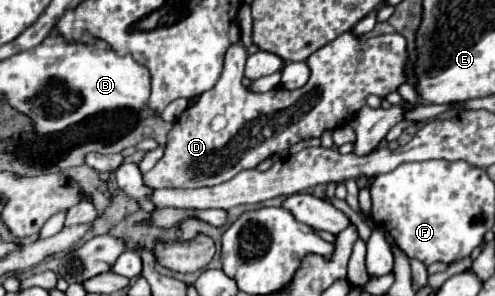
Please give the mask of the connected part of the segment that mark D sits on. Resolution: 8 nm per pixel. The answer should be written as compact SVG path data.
M347 31L347 33L343 33L341 37L337 37L335 41L327 43L325 47L321 47L319 51L315 51L315 53L307 59L307 63L309 63L309 67L311 67L311 77L309 77L309 81L307 81L307 85L305 85L303 89L287 91L287 89L281 87L281 89L267 91L267 93L251 93L251 91L247 91L247 89L241 85L241 81L243 81L243 63L245 63L245 57L247 57L247 51L243 49L243 45L235 45L235 47L229 49L229 53L227 53L227 57L225 57L225 65L223 65L221 79L217 81L217 85L215 85L213 89L209 89L207 93L203 93L191 107L187 107L187 109L183 111L183 115L177 119L177 123L173 125L173 129L169 131L167 145L165 145L165 155L157 161L157 165L155 165L151 171L147 171L147 173L143 175L145 181L147 181L147 185L151 185L153 189L163 189L163 187L167 187L167 189L199 189L199 187L213 187L213 185L219 185L219 183L229 181L231 177L235 177L235 175L237 175L239 171L243 171L243 169L255 169L255 167L257 167L261 161L265 161L267 157L287 151L291 145L295 145L295 143L301 141L301 139L321 137L325 131L333 131L333 129L337 129L337 127L349 123L349 121L353 119L353 115L365 105L365 97L367 97L367 95L373 93L373 95L377 95L377 97L385 97L385 95L397 91L397 87L399 87L401 83L405 83L405 73L403 73L403 71L405 71L407 51L405 51L405 39L403 39L399 33L379 35L379 37L373 37L373 39L357 39L357 37L353 37L353 35Z

